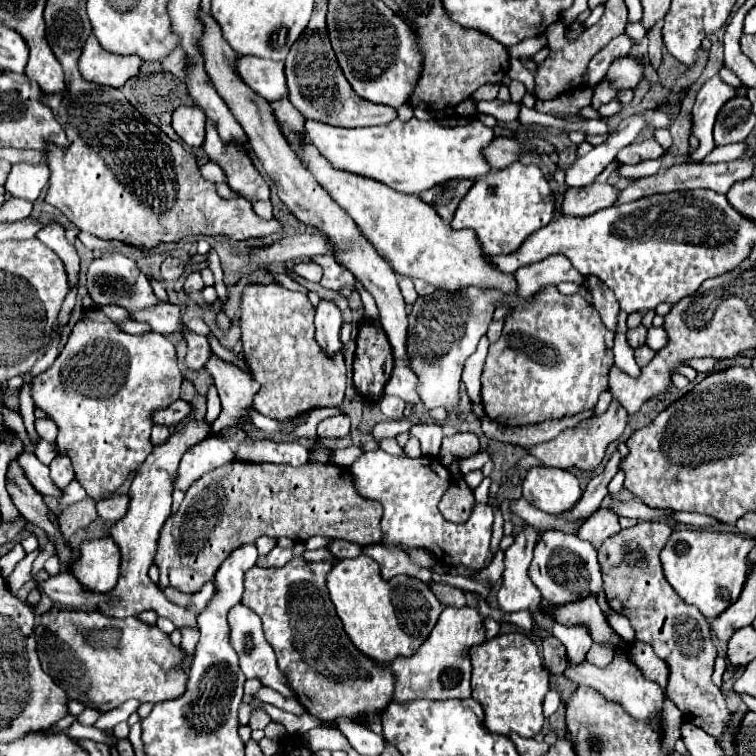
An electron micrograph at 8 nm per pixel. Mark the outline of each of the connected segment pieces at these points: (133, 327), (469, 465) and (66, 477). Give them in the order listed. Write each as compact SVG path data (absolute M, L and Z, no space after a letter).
M133 319L123 321L123 323L115 323L115 325L117 325L121 331L129 333L129 335L141 335L141 333L151 331L151 329L149 329L149 325L145 325L145 323L137 323L137 321L133 321Z
M479 451L479 455L473 455L473 457L467 457L467 459L461 461L461 471L469 473L469 471L475 471L475 469L481 469L487 461L491 461L491 453Z
M57 455L49 465L50 477L55 483L55 487L63 489L67 487L73 479L75 479L75 473L73 473L73 467L71 467L71 461L67 457L61 457Z

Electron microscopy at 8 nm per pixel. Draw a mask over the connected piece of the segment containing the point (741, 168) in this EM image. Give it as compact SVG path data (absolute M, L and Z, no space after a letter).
M743 159L743 161L729 161L729 163L683 163L683 165L673 165L669 169L661 169L655 175L649 177L641 177L637 179L631 187L621 191L621 197L617 201L617 205L621 203L629 203L629 201L637 201L641 197L653 195L653 193L671 193L671 191L687 191L687 189L713 189L715 193L727 193L731 189L733 183L749 179L753 171L753 161L751 159Z

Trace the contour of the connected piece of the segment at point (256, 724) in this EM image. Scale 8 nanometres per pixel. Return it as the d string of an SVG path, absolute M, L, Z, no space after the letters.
M255 709L253 715L251 715L251 721L249 721L249 727L251 727L251 729L265 729L265 725L267 725L269 721L271 721L271 717L269 717L265 711Z

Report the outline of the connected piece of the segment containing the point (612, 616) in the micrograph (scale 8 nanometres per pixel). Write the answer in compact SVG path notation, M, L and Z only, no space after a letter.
M609 611L609 613L607 613L607 621L609 621L609 625L623 637L623 641L627 641L629 645L633 645L633 641L635 641L633 629L631 629L629 621L625 621L625 617L621 617L621 615L615 613L615 611Z

